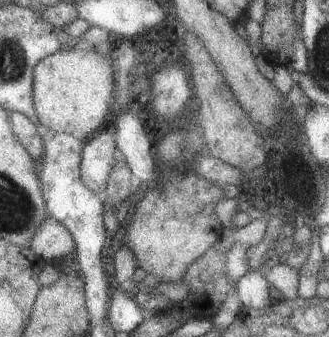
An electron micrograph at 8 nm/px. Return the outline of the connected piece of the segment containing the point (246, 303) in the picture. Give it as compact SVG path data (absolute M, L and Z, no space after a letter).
M251 270L241 277L238 283L238 296L242 300L243 308L254 308L261 312L269 309L274 303L271 301L269 288L270 283L267 277L257 273L257 270Z

